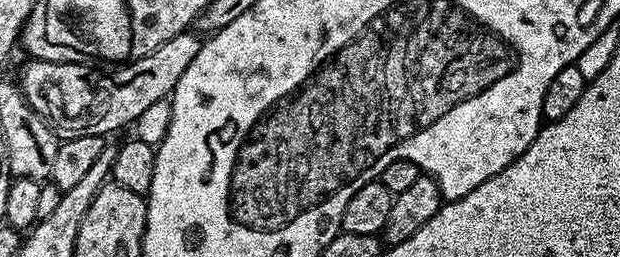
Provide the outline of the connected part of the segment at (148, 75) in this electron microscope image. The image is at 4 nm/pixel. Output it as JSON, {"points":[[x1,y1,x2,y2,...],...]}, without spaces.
{"points":[[191,31,182,33,169,39,167,43,161,43,157,51,153,51,144,57,134,58,126,63,116,64,114,67,99,67,94,69,94,64,77,62,47,62,28,60,28,65,17,76,19,90,25,95,29,107,37,111,47,121,47,125,59,138,60,142,69,139,81,139,81,135,93,135,106,138,107,133,115,133,118,129,134,126,135,121,143,111,148,110,158,100,170,98,174,93,176,83,185,73,186,67,196,58,200,50,202,40]]}

